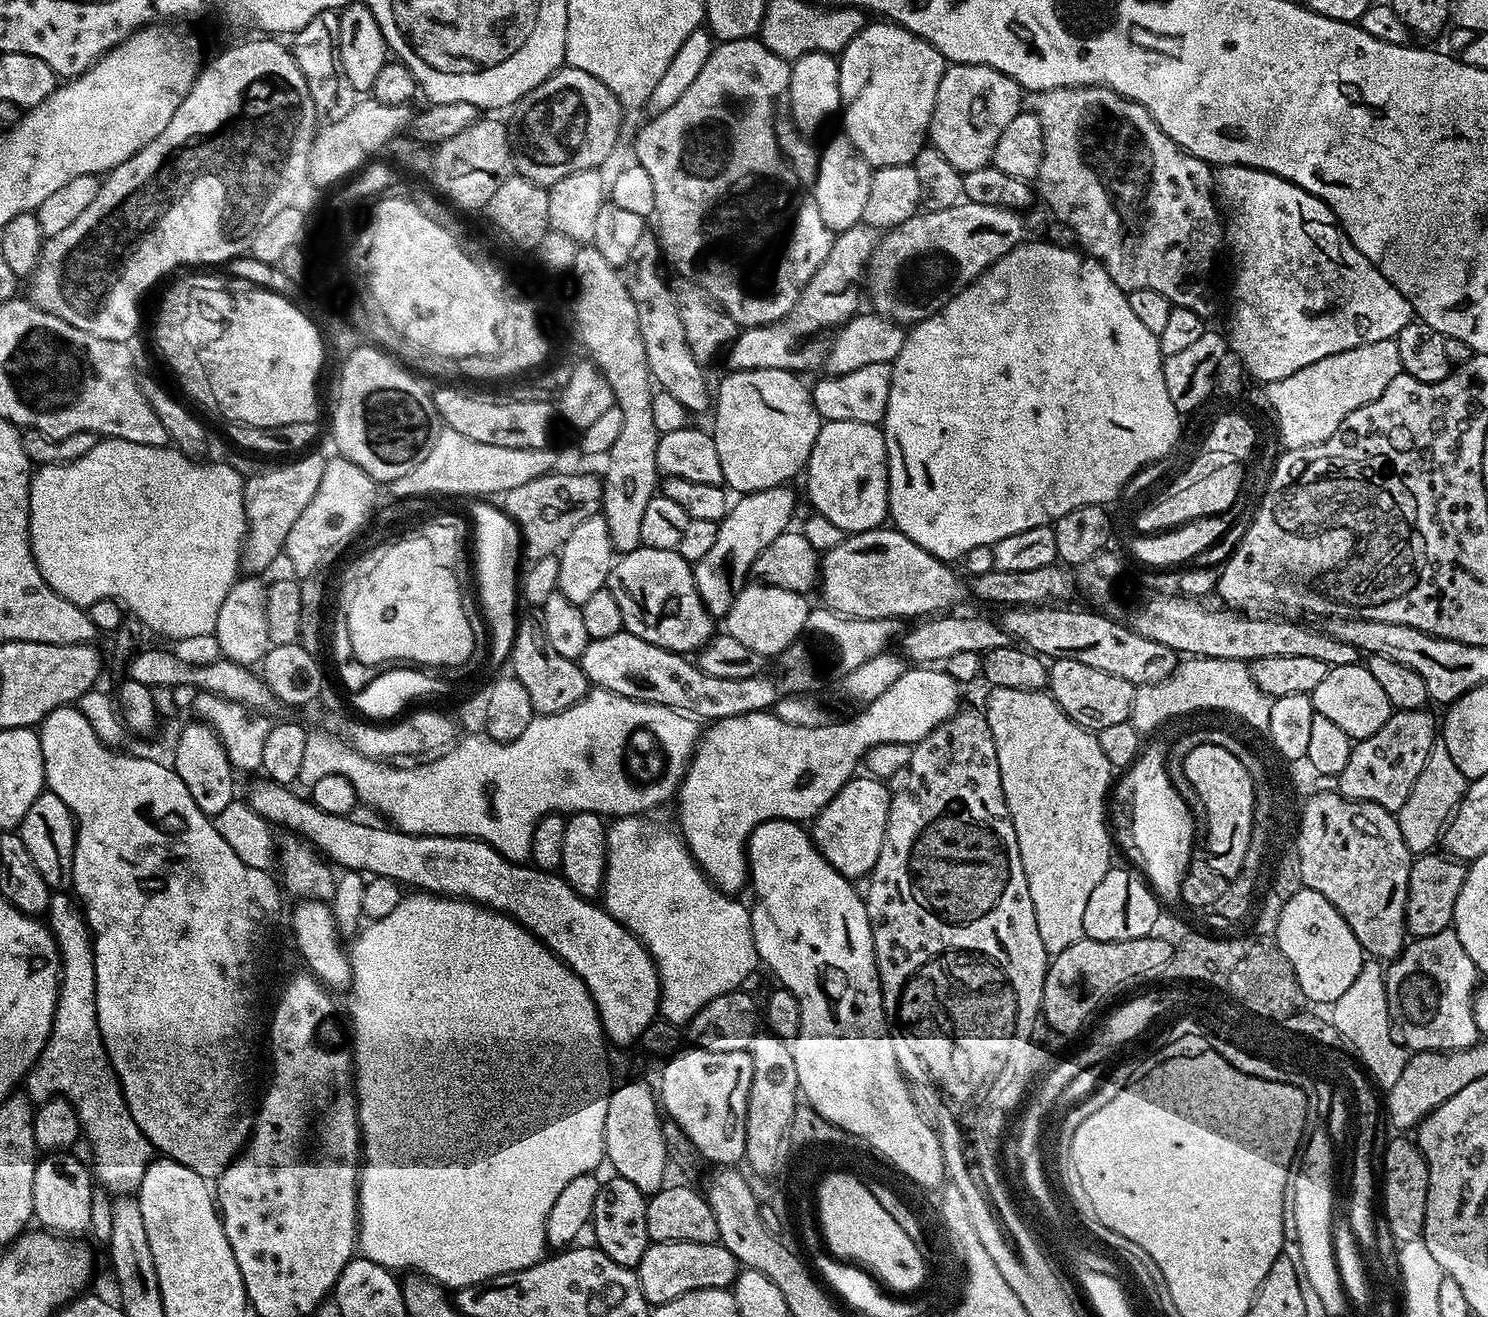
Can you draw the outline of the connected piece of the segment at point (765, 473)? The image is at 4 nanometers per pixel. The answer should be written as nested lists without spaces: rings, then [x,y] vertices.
[[[746,370],[745,372],[733,372],[727,373],[728,377],[720,384],[720,389],[715,389],[714,392],[714,413],[716,417],[712,420],[710,425],[710,431],[712,434],[712,441],[714,446],[718,446],[718,462],[722,464],[722,474],[724,475],[724,484],[727,485],[733,493],[743,494],[746,492],[761,492],[762,490],[768,490],[770,488],[779,488],[787,485],[788,480],[792,480],[796,475],[805,471],[808,459],[810,458],[810,450],[814,446],[814,442],[818,438],[820,433],[820,425],[822,423],[820,416],[816,412],[816,407],[812,401],[812,393],[809,385],[803,384],[801,377],[795,372],[787,372],[786,370]]]

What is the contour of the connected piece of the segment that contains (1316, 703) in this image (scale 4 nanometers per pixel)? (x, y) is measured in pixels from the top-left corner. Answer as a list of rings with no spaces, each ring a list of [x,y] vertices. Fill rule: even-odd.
[[[1363,663],[1329,668],[1326,678],[1322,678],[1321,684],[1310,695],[1315,715],[1330,718],[1334,726],[1342,726],[1342,730],[1353,741],[1364,740],[1374,734],[1394,711],[1382,686],[1378,686],[1374,674],[1370,674]]]

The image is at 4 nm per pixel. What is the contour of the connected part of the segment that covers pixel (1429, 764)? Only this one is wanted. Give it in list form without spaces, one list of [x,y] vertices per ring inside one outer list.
[[[1442,742],[1433,744],[1430,754],[1426,758],[1426,766],[1422,766],[1422,774],[1414,782],[1410,790],[1410,798],[1402,802],[1400,811],[1395,813],[1398,826],[1402,830],[1402,842],[1406,842],[1409,852],[1424,854],[1437,847],[1442,833],[1456,807],[1464,798],[1464,791],[1468,789],[1469,777],[1454,766],[1454,758],[1450,758],[1450,750]]]

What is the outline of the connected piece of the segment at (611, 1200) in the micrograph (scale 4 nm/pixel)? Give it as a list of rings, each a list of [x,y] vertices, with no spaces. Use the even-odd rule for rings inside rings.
[[[615,1174],[609,1175],[609,1177],[609,1180],[605,1179],[601,1183],[598,1190],[598,1198],[594,1202],[594,1210],[592,1211],[592,1219],[590,1221],[590,1232],[596,1235],[596,1240],[594,1240],[595,1247],[604,1252],[606,1258],[618,1262],[618,1266],[626,1266],[634,1270],[642,1262],[642,1254],[646,1254],[650,1243],[648,1231],[646,1230],[648,1196],[642,1190],[638,1190],[638,1186],[634,1186],[634,1182],[626,1182],[626,1178]]]

